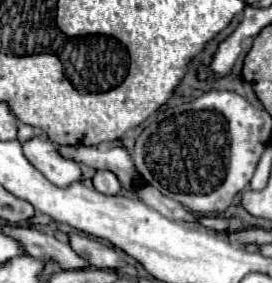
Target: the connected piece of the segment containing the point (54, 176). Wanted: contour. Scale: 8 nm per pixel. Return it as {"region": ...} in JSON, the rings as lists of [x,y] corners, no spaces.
{"region":[[[32,137],[26,143],[22,143],[24,157],[54,185],[58,187],[68,187],[74,181],[80,181],[80,165],[72,159],[64,159],[58,151],[58,145],[42,139],[42,137]]]}

